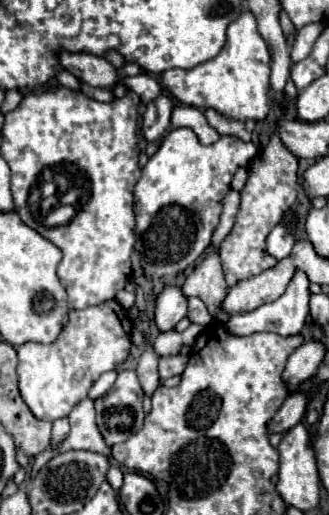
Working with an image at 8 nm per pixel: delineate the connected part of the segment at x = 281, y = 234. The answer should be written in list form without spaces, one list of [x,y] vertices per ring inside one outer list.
[[[278,223],[268,239],[266,239],[266,251],[274,257],[274,259],[284,259],[290,255],[290,249],[294,245],[294,233],[290,231],[290,227],[286,223]]]

